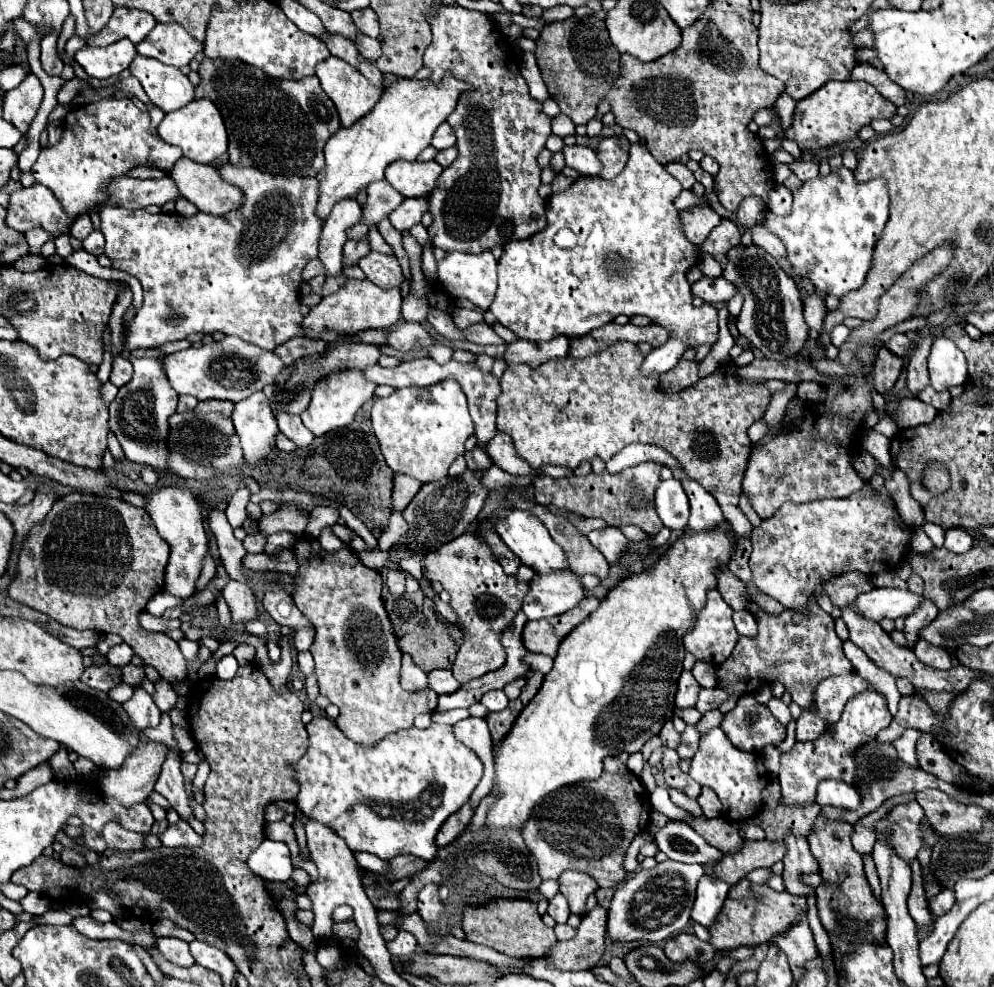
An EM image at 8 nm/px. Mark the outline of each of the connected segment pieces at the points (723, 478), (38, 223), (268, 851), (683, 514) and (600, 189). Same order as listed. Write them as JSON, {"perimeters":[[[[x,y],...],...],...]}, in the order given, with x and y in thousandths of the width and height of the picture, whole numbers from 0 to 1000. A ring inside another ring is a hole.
{"perimeters":[[[[625,345],[589,364],[566,362],[550,366],[538,374],[530,370],[510,372],[504,382],[504,400],[500,404],[500,435],[516,445],[522,463],[526,463],[538,477],[542,477],[546,471],[578,475],[587,465],[595,467],[599,461],[611,467],[635,449],[657,449],[667,453],[687,471],[693,483],[705,489],[721,506],[739,542],[754,544],[758,534],[743,516],[745,487],[756,459],[752,435],[770,420],[776,406],[776,396],[770,390],[743,388],[737,380],[737,368],[733,361],[727,370],[729,373],[725,372],[719,378],[703,384],[701,390],[683,398],[665,398],[661,380],[655,384],[643,380],[645,366],[647,360],[643,358],[641,350]]],[[[33,185],[31,189],[23,189],[11,196],[5,226],[19,236],[41,230],[49,238],[57,240],[71,232],[73,222],[55,202],[53,194],[39,185]]],[[[267,850],[248,870],[251,880],[267,893],[289,893],[293,889],[295,876],[291,870],[291,858],[281,852]],[[281,884],[281,887],[267,887]]],[[[681,485],[665,487],[659,499],[659,514],[669,534],[677,538],[685,538],[691,534],[693,508]]],[[[635,145],[633,163],[619,181],[580,181],[570,194],[554,198],[550,204],[550,228],[546,234],[526,244],[506,248],[502,262],[502,291],[492,315],[498,323],[516,335],[522,343],[550,345],[558,339],[582,341],[599,331],[615,327],[621,319],[649,319],[655,327],[665,329],[673,335],[673,341],[693,341],[691,352],[701,354],[705,350],[717,350],[723,339],[721,313],[719,311],[697,311],[697,299],[689,281],[691,273],[701,266],[705,258],[727,260],[735,250],[745,244],[741,228],[727,222],[707,248],[695,248],[687,240],[683,230],[681,212],[677,202],[685,196],[685,185],[675,179],[669,169],[659,163],[653,151],[645,145]],[[621,256],[627,260],[627,271],[613,275],[609,262]]]]}

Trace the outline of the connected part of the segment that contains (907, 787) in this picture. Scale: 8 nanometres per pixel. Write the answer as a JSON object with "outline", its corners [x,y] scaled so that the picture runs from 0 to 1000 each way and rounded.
{"outline":[[[886,751],[868,753],[864,759],[860,759],[858,769],[860,769],[860,777],[862,777],[862,781],[860,781],[860,791],[862,791],[860,797],[862,797],[862,801],[866,805],[866,816],[860,822],[846,820],[846,818],[828,818],[826,824],[830,828],[834,828],[834,830],[848,830],[848,832],[860,836],[866,828],[870,828],[876,822],[880,822],[882,818],[886,818],[888,812],[892,812],[892,810],[896,810],[900,805],[908,805],[908,803],[923,803],[923,801],[929,801],[933,797],[947,799],[947,801],[951,801],[953,805],[957,805],[961,810],[977,810],[977,805],[965,801],[961,795],[947,791],[945,787],[941,787],[937,783],[931,783],[927,777],[914,777],[912,773],[908,773],[904,769],[898,753],[886,753]]]}

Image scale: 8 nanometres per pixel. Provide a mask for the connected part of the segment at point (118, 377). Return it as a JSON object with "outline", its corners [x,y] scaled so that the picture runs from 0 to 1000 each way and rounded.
{"outline":[[[118,360],[118,362],[114,364],[114,376],[112,376],[110,386],[112,386],[114,390],[122,392],[122,390],[126,390],[132,382],[134,382],[134,370],[132,370],[126,362]]]}

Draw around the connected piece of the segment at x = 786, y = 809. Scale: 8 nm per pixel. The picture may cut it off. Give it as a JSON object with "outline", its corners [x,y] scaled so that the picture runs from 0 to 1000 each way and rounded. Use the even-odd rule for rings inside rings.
{"outline":[[[784,816],[780,820],[768,820],[762,830],[766,832],[766,838],[774,852],[784,852],[792,844],[796,846],[808,846],[812,848],[816,842],[816,834],[820,834],[820,828],[824,826],[824,816]]]}

